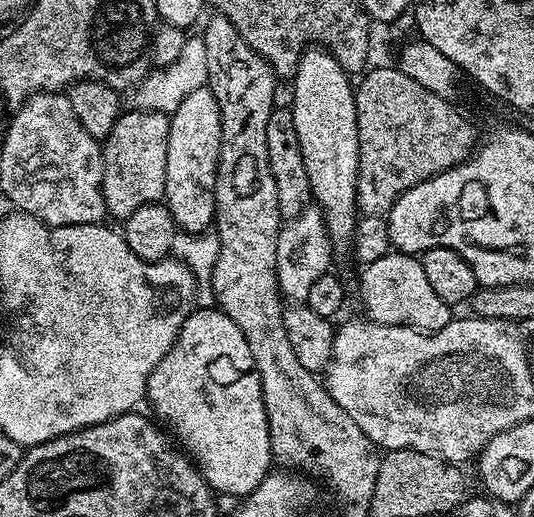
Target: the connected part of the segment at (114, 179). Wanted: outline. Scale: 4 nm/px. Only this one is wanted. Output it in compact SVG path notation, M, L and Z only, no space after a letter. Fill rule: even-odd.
M125 111L114 122L108 139L103 141L104 206L109 217L123 218L134 214L138 206L154 204L164 199L166 186L166 146L170 126L163 112Z

